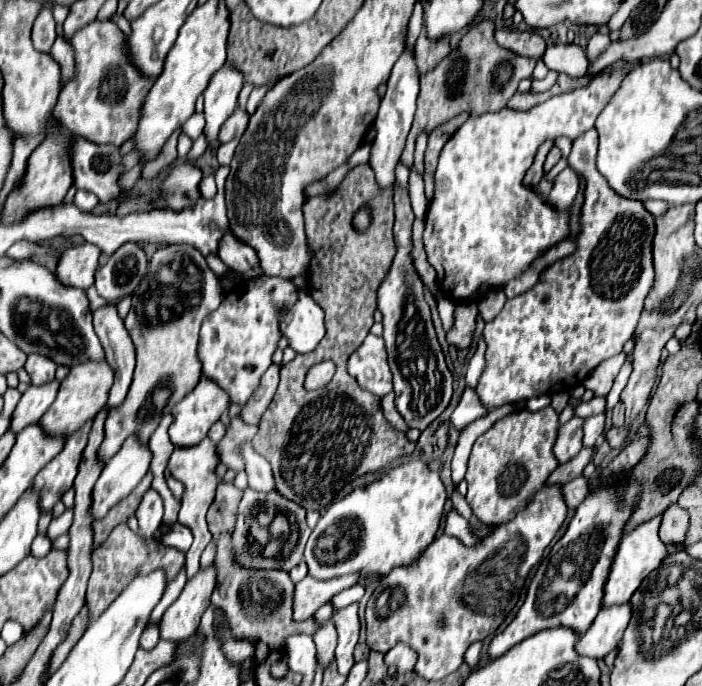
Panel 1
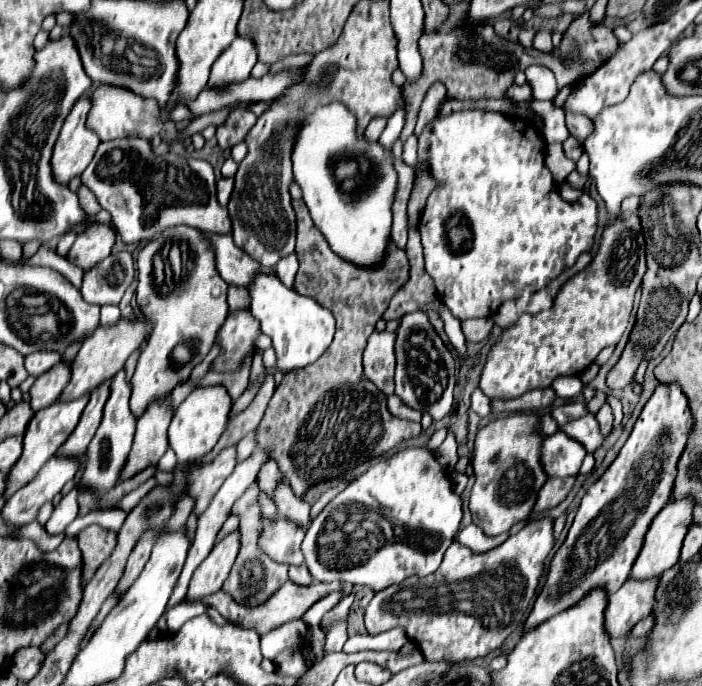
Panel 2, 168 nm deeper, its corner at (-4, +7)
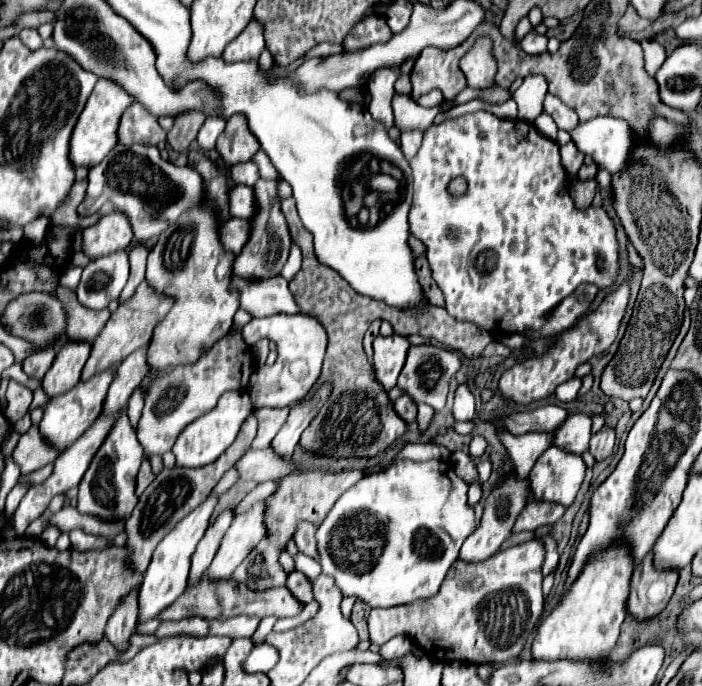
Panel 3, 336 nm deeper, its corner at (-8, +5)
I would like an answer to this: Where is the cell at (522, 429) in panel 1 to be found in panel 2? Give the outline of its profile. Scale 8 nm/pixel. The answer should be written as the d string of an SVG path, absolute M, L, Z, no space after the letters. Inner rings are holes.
M508 414L486 424L476 436L474 448L474 474L476 482L470 496L472 524L484 530L486 536L508 532L516 522L530 516L534 500L546 474L540 464L542 436L536 432L538 418L534 414Z

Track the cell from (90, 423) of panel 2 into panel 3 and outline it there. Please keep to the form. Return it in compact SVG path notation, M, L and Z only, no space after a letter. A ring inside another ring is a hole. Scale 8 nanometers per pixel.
M144 346L142 350L130 354L130 358L126 358L126 362L122 362L116 368L116 376L108 388L102 414L120 412L146 374L150 374L150 366L146 364L146 346Z

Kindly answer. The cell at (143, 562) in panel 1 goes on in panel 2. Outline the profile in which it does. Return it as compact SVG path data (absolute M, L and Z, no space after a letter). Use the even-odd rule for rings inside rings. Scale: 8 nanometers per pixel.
M88 526L76 534L76 540L84 556L84 582L88 582L90 576L94 576L98 564L114 550L116 532L102 530L100 526Z

